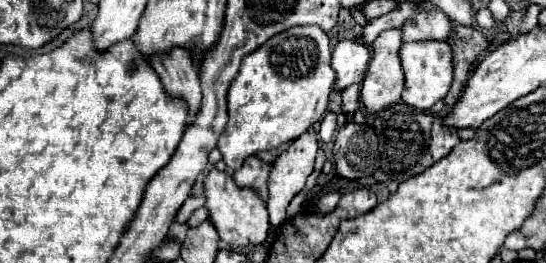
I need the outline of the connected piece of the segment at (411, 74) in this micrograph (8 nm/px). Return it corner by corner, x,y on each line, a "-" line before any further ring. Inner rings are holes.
416,41
416,43
402,43
402,49
398,49
402,71
404,71
404,91
402,101
406,105
412,105
414,109
430,109
436,101
444,99
452,79
454,79
454,67
452,67
452,51
446,41

